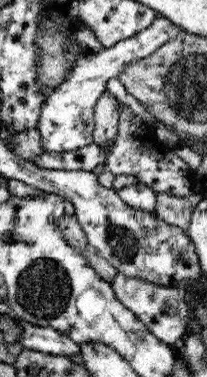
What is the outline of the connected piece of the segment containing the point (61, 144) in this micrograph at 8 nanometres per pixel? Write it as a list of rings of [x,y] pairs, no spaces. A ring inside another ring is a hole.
[[[158,16],[148,28],[136,33],[132,38],[121,40],[102,52],[78,55],[75,65],[67,72],[65,79],[52,91],[46,94],[41,114],[39,115],[38,132],[44,152],[66,152],[76,150],[93,143],[93,130],[95,127],[96,102],[106,92],[109,78],[118,78],[120,72],[130,62],[150,56],[162,44],[173,39],[181,28],[170,22],[168,18]]]

